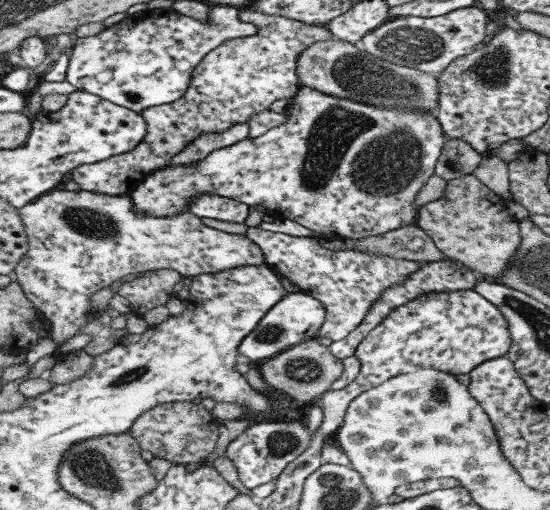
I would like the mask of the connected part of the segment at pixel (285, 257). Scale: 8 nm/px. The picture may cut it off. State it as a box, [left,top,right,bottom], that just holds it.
[245,227,426,342]

